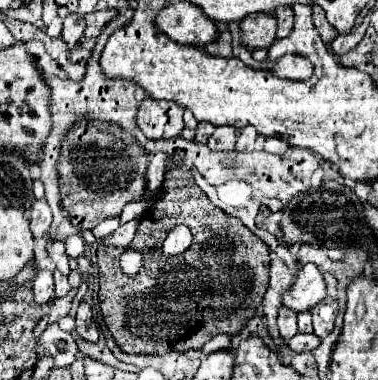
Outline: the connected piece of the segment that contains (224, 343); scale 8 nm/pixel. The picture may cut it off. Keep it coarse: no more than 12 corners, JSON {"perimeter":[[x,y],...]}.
{"perimeter":[[215,335],[201,347],[203,355],[231,349],[227,335]]}

